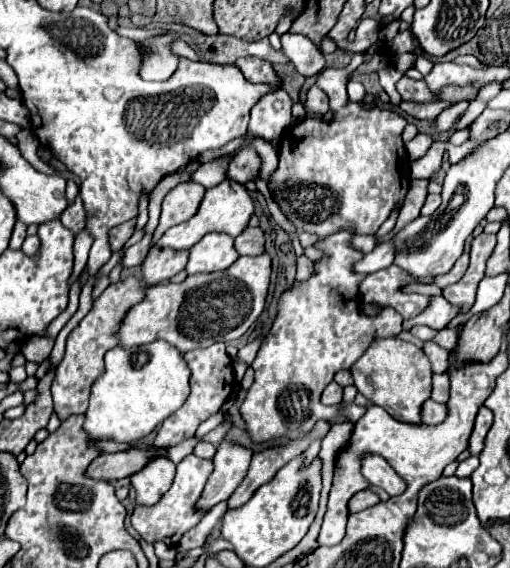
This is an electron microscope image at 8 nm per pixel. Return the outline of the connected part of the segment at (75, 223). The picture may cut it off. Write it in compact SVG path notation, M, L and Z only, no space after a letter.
M79 195L75 197L73 205L67 209L67 213L63 213L61 217L61 223L71 229L73 233L79 233L83 227L85 227L85 209L83 209L83 203L79 199Z

